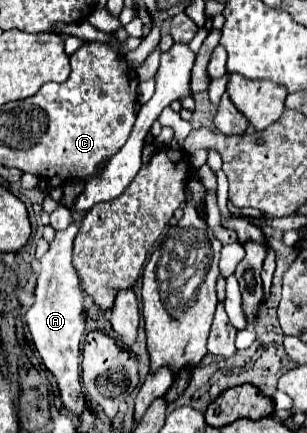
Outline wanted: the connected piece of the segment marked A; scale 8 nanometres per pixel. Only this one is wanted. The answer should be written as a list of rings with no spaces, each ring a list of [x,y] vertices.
[[[73,212],[73,222],[65,230],[57,230],[51,248],[39,260],[39,278],[35,288],[35,304],[25,314],[33,344],[43,360],[43,366],[55,376],[61,402],[73,414],[81,414],[87,406],[80,377],[81,336],[85,330],[85,310],[83,310],[83,288],[79,286],[77,270],[71,264],[73,240],[79,232],[83,214]]]

